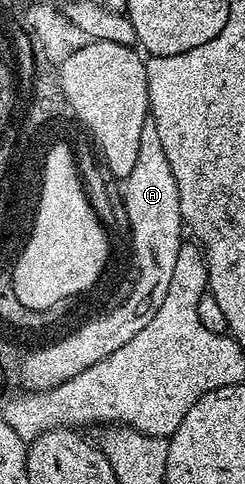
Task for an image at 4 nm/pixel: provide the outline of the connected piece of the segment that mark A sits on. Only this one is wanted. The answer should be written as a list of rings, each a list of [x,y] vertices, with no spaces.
[[[150,118],[142,126],[142,138],[138,141],[138,159],[134,161],[134,170],[130,170],[128,177],[123,180],[122,188],[124,188],[122,199],[128,204],[128,210],[123,215],[126,217],[129,230],[132,231],[132,256],[136,259],[136,281],[130,284],[128,288],[128,297],[126,298],[126,301],[128,301],[128,312],[126,312],[128,322],[126,322],[126,328],[132,328],[132,332],[137,334],[148,325],[150,318],[154,318],[154,314],[158,314],[158,306],[162,306],[162,304],[166,302],[166,290],[170,290],[170,277],[174,274],[174,266],[178,266],[178,250],[186,236],[184,215],[180,212],[180,203],[178,202],[178,182],[174,182],[174,170],[170,170],[170,161],[166,158],[162,141],[158,138],[158,126],[154,126],[154,122]]]

